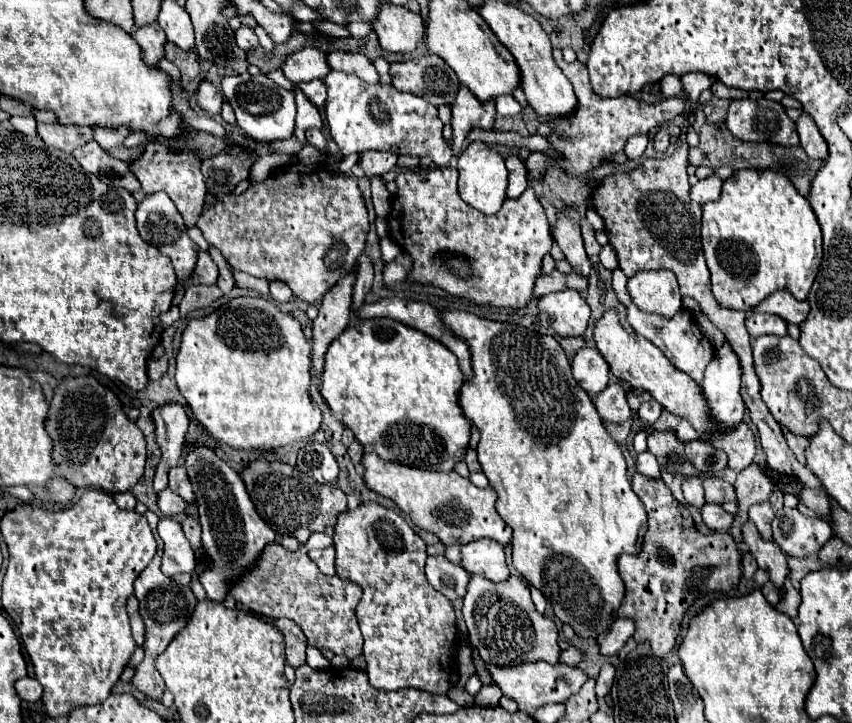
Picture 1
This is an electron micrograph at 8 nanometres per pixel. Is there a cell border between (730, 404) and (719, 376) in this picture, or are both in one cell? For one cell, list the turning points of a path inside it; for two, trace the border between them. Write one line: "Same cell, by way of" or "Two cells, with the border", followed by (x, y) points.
Same cell, by way of (723, 390)

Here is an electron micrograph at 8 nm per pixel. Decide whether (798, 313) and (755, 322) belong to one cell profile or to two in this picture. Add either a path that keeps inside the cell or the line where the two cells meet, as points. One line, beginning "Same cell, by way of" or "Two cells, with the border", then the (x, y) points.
Two cells, with the border (753, 312), (771, 313), (774, 315), (778, 315), (778, 317), (782, 317), (782, 319), (784, 321), (787, 321), (789, 324)

